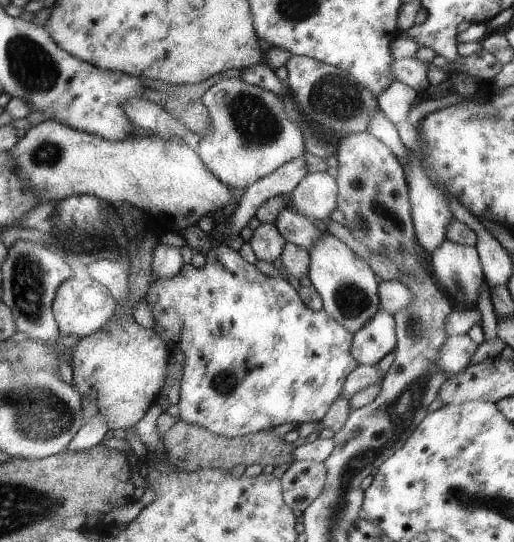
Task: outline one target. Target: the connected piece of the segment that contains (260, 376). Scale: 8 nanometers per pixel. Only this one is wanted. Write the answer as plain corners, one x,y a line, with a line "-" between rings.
221,243
216,244
214,248
210,248
206,252
204,258
206,260
204,266
196,268
191,264
183,264
178,274
172,276
172,278
155,280
150,284
145,294
148,304
152,306
152,314
156,318
156,324
153,326
154,330
158,334
161,334
164,330
164,335
170,339
170,348
178,349
178,352
181,352
184,356
182,378
179,380
179,400
177,402
179,420
188,422
188,424
198,424
210,433
226,438
272,430
276,426
290,422
294,422
296,425
309,422
317,423
324,414
327,414
328,406
331,406
332,402
335,402
335,399
341,394
346,376
358,365
350,354
351,341
354,335
350,334
348,330
344,330
338,322
335,322
323,310
314,312
314,310
307,308
287,280
278,276
274,276
274,278
264,276
254,265
248,263
238,252
234,252
228,246

